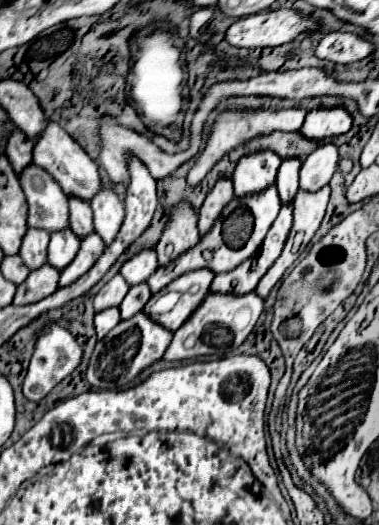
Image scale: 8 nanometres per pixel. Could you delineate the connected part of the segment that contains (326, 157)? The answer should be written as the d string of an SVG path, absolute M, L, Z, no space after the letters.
M321 141L315 151L311 151L301 163L301 189L317 191L329 183L333 171L337 169L337 147L331 141Z

